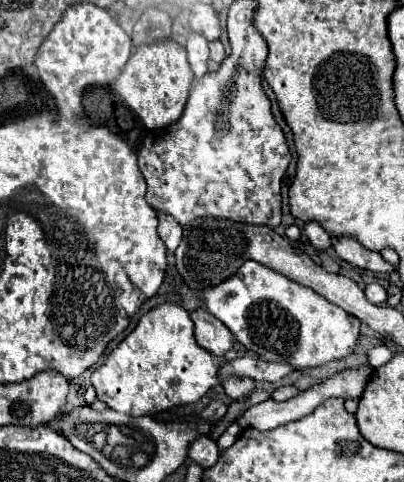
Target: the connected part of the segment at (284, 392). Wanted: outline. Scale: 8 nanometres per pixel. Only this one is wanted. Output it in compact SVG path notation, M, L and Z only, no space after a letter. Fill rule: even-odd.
M280 386L280 388L276 388L276 390L272 392L272 398L278 400L278 402L284 402L284 400L294 398L298 392L300 392L300 390L298 390L296 386Z

